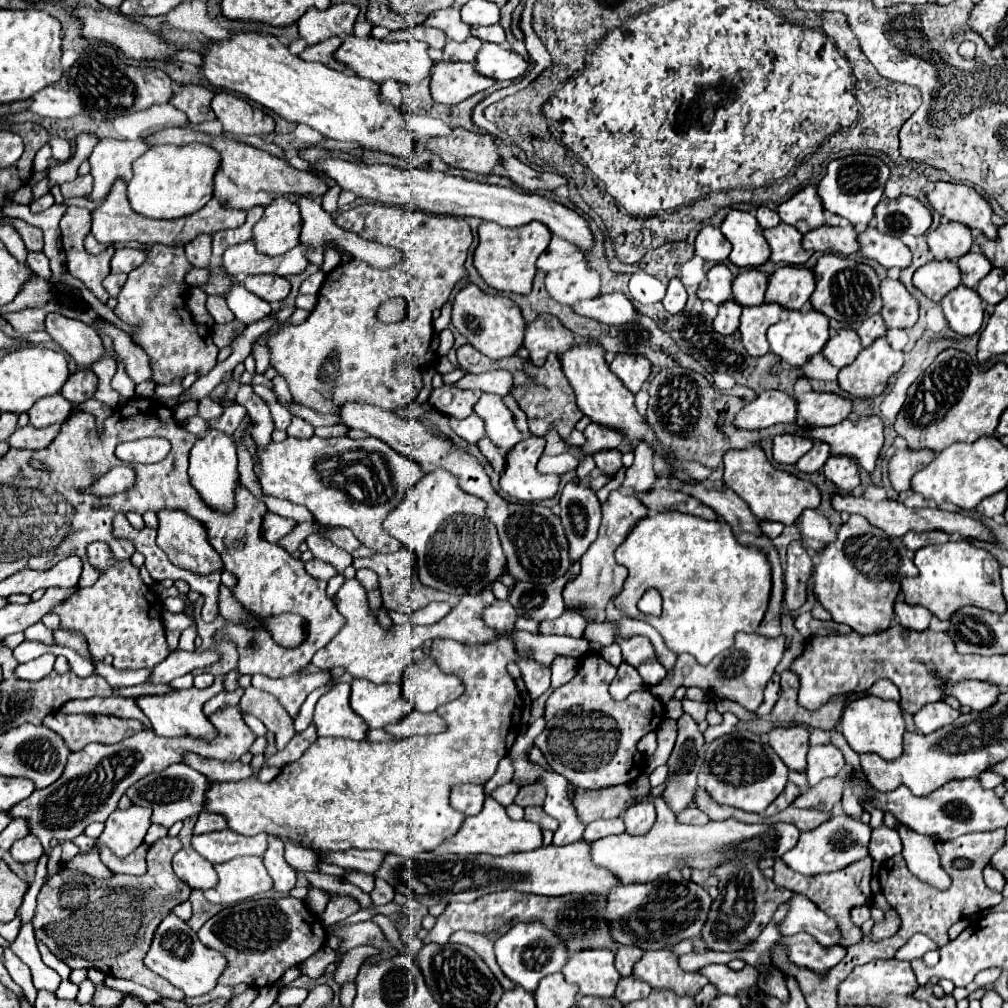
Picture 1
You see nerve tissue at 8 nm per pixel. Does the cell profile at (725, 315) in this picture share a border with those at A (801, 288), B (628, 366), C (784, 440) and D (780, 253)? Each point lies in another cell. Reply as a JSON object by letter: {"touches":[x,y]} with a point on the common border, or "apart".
{"A":"apart","B":"apart","C":"apart","D":"apart"}

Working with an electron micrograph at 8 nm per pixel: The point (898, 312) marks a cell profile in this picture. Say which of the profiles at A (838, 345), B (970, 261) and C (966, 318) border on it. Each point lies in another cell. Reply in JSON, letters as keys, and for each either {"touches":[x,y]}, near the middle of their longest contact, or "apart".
{"A":"apart","B":"apart","C":"apart"}

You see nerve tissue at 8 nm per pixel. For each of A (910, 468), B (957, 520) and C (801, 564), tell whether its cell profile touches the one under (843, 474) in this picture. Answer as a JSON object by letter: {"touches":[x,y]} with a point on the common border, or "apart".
{"A":"apart","B":{"touches":[846,492]},"C":"apart"}

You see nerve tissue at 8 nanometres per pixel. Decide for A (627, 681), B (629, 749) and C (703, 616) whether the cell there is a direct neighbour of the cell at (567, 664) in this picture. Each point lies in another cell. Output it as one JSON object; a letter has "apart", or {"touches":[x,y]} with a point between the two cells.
{"A":"apart","B":{"touches":[571,678]},"C":"apart"}

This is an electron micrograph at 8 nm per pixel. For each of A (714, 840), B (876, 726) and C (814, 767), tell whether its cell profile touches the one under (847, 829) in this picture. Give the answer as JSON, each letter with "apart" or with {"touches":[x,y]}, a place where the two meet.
{"A":{"touches":[794,845]},"B":"apart","C":"apart"}

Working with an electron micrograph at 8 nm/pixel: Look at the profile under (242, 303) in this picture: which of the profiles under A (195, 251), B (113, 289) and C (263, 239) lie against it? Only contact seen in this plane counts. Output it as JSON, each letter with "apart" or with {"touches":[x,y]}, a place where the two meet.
{"A":"apart","B":"apart","C":"apart"}

